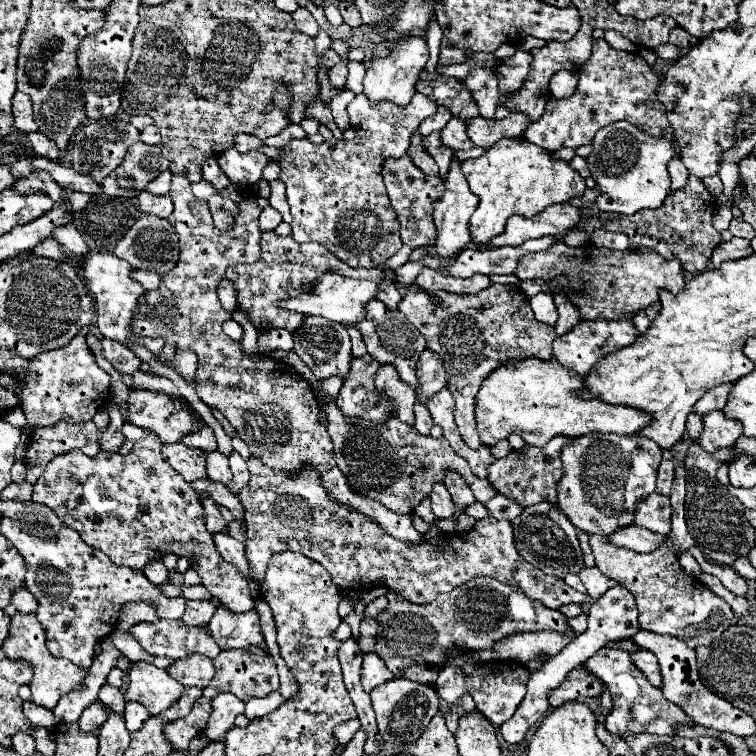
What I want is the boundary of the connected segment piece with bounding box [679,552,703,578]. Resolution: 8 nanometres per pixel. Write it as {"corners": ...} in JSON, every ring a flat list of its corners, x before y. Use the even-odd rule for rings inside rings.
{"corners":[[685,552,685,554,679,558,679,564,681,564,681,568,683,568,685,572,689,572,693,578,699,578,699,576,703,574,701,566,697,564,697,560,695,560,689,552]]}

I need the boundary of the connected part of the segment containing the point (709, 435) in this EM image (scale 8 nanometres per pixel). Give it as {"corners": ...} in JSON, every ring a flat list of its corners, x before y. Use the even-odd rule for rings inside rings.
{"corners":[[721,410,705,414,703,424,705,424,705,430,697,442,709,454,713,454,715,450,725,448,725,446,731,448,737,442,737,438,743,434,741,424,735,420,727,420]]}

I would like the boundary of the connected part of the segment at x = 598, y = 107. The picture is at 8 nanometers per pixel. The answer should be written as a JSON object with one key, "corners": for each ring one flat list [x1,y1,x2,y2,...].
{"corners":[[603,38,593,40,591,58,579,72,577,92,565,100,549,98,543,116,527,128,525,140,549,152,561,150,565,146,577,148,589,144,601,126,627,120,649,136,667,138,669,142,673,142,673,130,667,120,667,110,657,102,657,86,659,76,639,54,613,50]]}

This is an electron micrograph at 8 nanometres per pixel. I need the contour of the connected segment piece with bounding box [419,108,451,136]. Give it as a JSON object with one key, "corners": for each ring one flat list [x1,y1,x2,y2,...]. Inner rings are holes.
{"corners":[[437,108,437,112,429,118,425,118,419,126,421,136,429,136,432,132,439,132,447,122,451,120,451,112,447,108]]}

